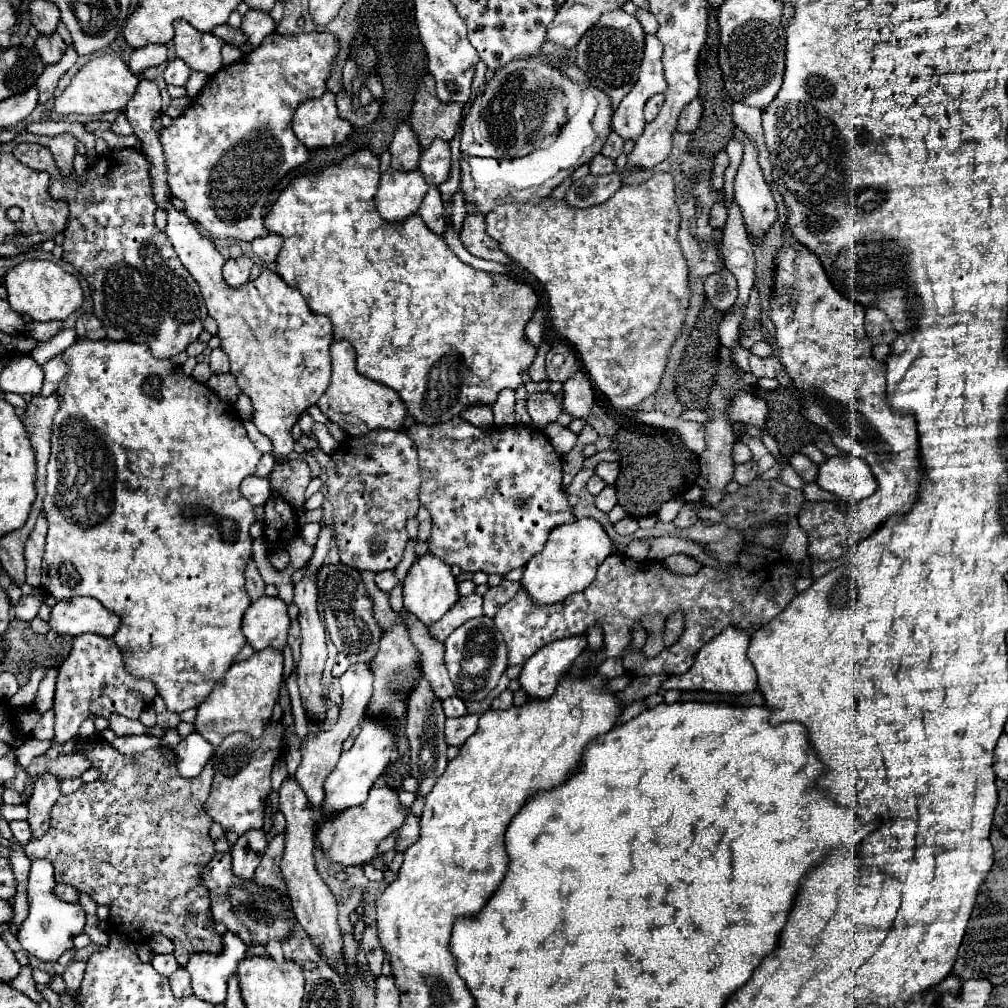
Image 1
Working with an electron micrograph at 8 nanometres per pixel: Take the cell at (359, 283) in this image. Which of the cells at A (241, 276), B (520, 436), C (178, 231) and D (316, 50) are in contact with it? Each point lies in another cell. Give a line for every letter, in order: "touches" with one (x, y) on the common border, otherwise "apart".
A: apart
B: touches (438, 423)
C: touches (305, 301)
D: touches (264, 225)

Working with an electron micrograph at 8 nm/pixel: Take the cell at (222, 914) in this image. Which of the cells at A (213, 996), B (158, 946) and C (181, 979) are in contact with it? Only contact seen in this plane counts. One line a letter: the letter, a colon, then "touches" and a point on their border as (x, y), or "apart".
A: touches (239, 937)
B: apart
C: apart

